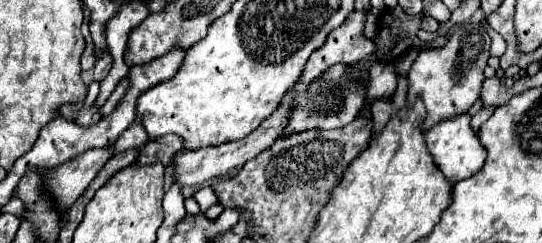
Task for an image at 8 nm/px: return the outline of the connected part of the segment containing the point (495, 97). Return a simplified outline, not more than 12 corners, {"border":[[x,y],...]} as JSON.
{"border":[[497,76],[487,78],[481,88],[485,106],[501,106],[515,92]]}

